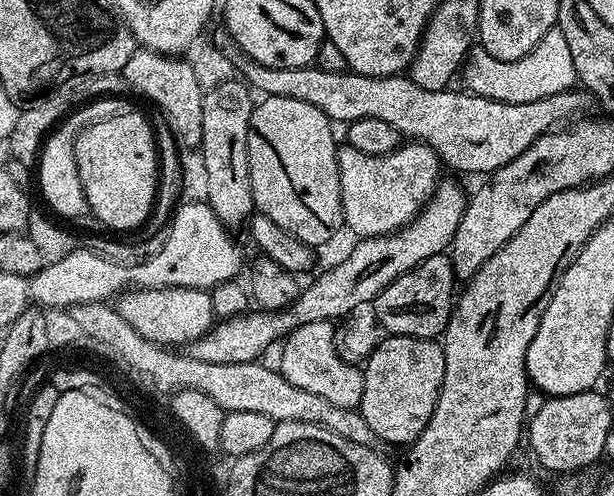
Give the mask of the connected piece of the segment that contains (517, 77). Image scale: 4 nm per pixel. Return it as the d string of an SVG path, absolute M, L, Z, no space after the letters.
M556 26L547 31L531 53L513 62L499 61L498 58L492 57L491 53L487 53L485 48L472 48L462 64L462 77L464 88L473 95L509 104L522 104L570 90L576 84L577 74L571 58L571 49L568 48L562 31Z

